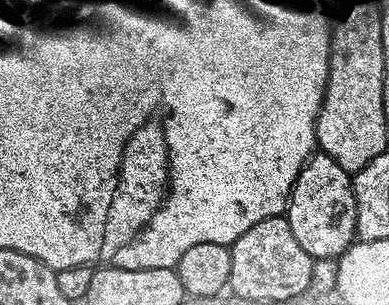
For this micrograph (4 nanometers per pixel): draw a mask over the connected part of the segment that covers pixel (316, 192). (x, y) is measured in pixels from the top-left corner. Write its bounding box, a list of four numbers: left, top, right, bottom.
[284,151,356,259]

